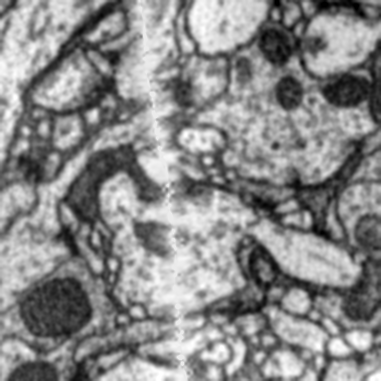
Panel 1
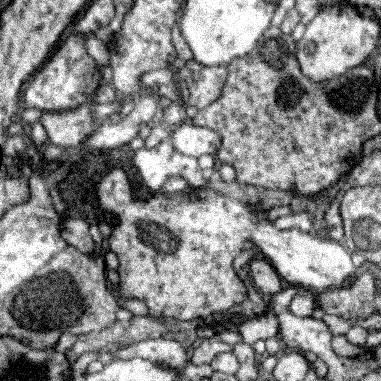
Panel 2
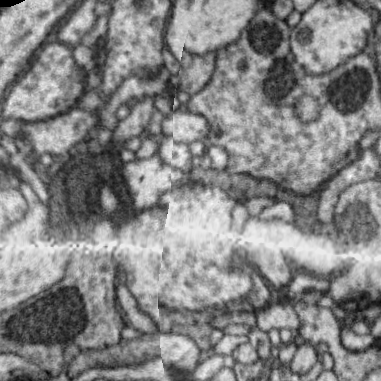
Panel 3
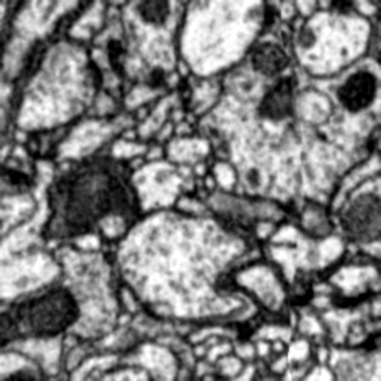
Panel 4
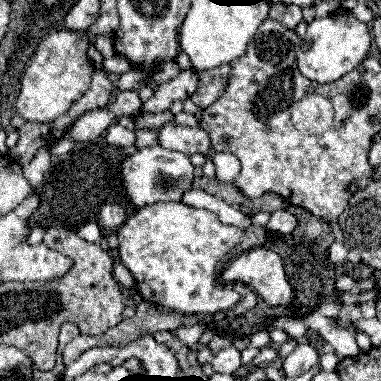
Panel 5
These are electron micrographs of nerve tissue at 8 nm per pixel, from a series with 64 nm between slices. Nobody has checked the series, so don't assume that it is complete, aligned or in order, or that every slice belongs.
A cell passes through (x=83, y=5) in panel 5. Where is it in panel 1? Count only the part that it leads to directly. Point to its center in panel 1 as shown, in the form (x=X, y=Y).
(x=108, y=27)

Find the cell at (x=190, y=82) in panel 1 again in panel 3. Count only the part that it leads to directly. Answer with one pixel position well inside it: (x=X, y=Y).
(x=191, y=72)

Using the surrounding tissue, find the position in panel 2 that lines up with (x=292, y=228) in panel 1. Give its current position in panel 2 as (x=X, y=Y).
(x=291, y=233)

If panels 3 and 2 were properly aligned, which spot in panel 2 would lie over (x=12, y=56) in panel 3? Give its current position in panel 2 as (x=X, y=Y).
(x=28, y=45)

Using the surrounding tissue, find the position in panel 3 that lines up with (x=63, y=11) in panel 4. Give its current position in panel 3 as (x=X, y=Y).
(x=51, y=14)

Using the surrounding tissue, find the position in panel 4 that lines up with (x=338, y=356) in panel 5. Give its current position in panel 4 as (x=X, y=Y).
(x=335, y=347)

